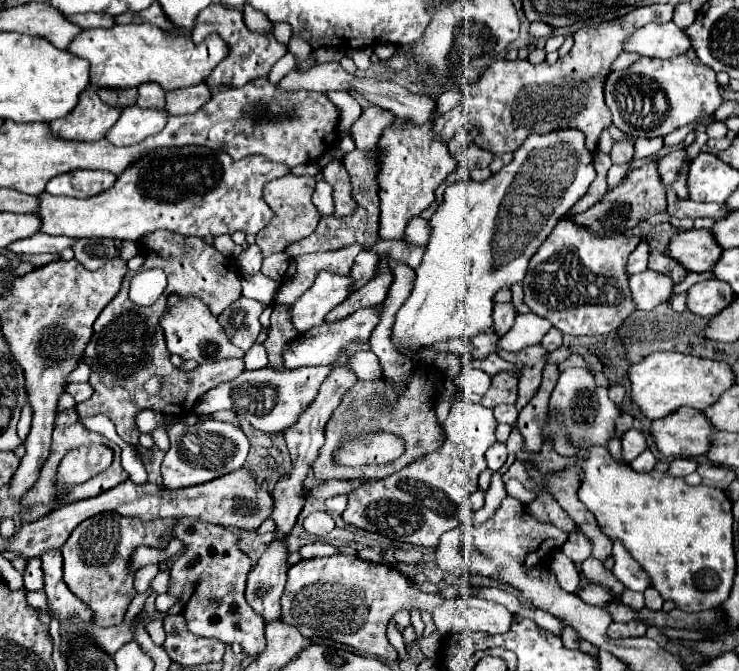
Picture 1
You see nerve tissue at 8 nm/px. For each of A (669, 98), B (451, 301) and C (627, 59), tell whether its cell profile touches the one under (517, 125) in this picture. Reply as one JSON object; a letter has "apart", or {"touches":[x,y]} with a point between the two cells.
{"A":{"touches":[604,99]},"B":{"touches":[557,130]},"C":{"touches":[614,60]}}

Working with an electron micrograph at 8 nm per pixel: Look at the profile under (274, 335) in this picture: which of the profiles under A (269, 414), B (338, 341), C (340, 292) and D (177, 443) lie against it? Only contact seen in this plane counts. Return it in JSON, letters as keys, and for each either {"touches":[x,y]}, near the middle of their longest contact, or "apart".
{"A":{"touches":[274,369]},"B":{"touches":[285,350]},"C":{"touches":[292,321]},"D":"apart"}

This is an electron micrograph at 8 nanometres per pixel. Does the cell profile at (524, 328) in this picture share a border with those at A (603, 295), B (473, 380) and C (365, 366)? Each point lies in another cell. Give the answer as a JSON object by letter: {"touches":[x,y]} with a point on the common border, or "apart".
{"A":{"touches":[542,317]},"B":"apart","C":"apart"}

